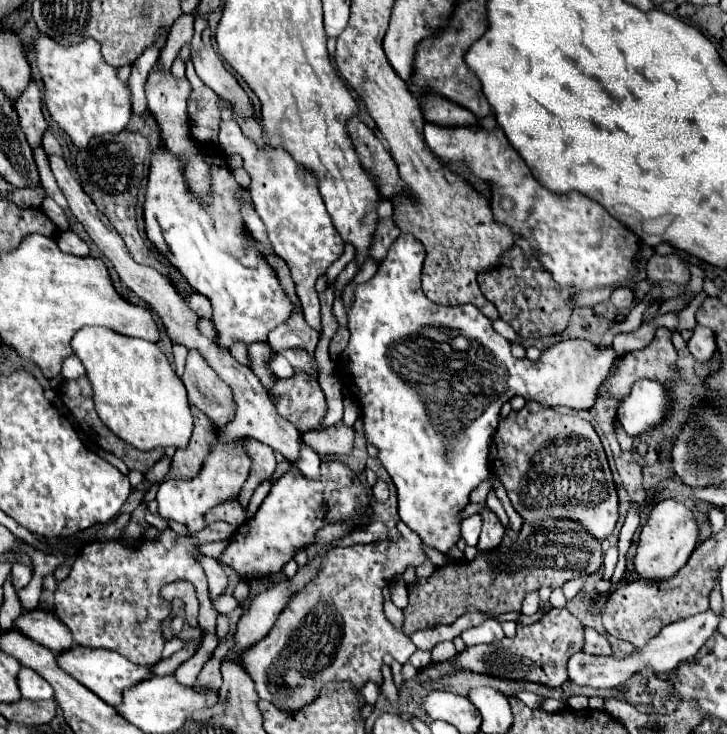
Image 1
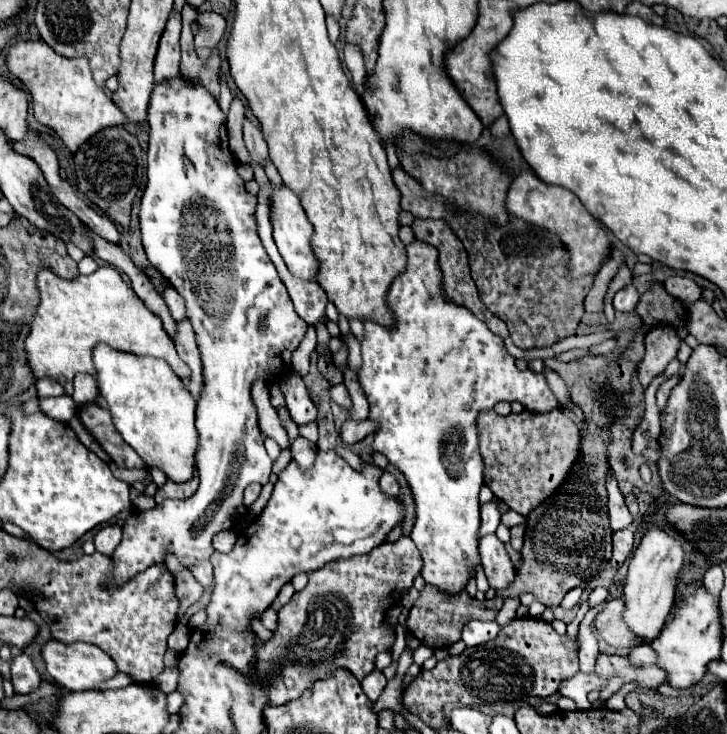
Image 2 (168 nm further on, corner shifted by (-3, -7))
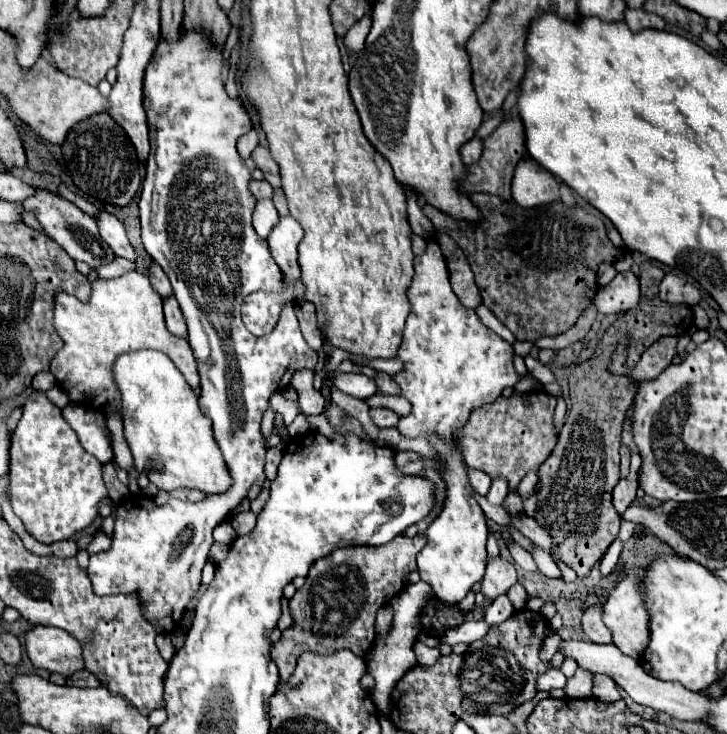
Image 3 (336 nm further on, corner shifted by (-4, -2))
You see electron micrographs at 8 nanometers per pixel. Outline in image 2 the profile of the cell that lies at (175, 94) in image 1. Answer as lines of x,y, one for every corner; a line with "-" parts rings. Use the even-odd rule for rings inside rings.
171,12
155,56
155,82
179,76
179,60
181,60
179,34
181,34
181,14

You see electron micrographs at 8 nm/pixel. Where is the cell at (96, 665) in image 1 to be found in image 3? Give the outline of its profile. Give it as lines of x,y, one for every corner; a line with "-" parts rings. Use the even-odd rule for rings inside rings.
32,627
26,633
26,651
36,667
64,677
86,667
80,641
64,629

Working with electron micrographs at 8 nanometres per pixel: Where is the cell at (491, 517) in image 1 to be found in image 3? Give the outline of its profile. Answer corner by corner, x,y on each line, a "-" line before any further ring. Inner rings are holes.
490,557
486,575
482,579
482,593
490,599
506,593
516,583
516,569
510,561
502,557

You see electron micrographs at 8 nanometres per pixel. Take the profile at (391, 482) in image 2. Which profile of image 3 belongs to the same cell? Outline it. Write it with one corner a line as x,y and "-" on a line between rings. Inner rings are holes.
398,451
394,465
404,475
420,475
422,473
422,459
414,451

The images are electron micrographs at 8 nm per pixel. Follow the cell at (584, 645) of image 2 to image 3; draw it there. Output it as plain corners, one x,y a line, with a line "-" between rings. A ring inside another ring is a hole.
578,667
575,674
568,679
564,687
567,697
573,699
583,699
592,696
593,674
589,671

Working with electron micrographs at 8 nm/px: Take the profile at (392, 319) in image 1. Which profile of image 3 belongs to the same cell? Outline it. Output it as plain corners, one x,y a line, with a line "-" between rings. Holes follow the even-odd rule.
428,241
426,251
414,257
414,269
416,269
416,275
412,279
412,285
408,287
408,301
412,311
406,319
404,339
396,353
396,357
404,363
404,369
392,375
394,383
400,387
402,397
406,397
412,403
412,411
410,415
400,417
396,429
410,439
424,437
438,453
436,471
442,475
446,483
446,499
444,499
442,511
426,529
426,547
418,555
418,573
422,581
426,581
434,589
438,599
444,599
444,603
460,603
466,597
466,593
472,589
472,585
484,577
488,525
486,525
484,511
474,499
474,487
470,485
470,479
468,479
468,465
456,441
456,433
462,431
472,409
484,403
496,401
506,387
514,387
524,375
520,375
514,369
514,363
512,363
514,347
508,341
504,341
500,335
496,335
492,329
488,329
480,321
474,309
464,307
456,299
454,291
450,289
446,261
436,241

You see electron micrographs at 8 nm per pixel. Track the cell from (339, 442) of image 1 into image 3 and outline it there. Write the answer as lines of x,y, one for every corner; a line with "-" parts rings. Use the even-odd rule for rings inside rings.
370,409
370,419
374,421
376,427
384,429
384,427
394,427
396,425
396,419
400,419
394,411
390,409

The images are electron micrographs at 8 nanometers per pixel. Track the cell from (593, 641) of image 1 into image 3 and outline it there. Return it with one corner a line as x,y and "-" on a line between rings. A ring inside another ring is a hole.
594,675
594,687
592,687
592,693
596,699
600,701
618,701
620,699
620,693
618,693
618,685
614,679
610,679
608,675

